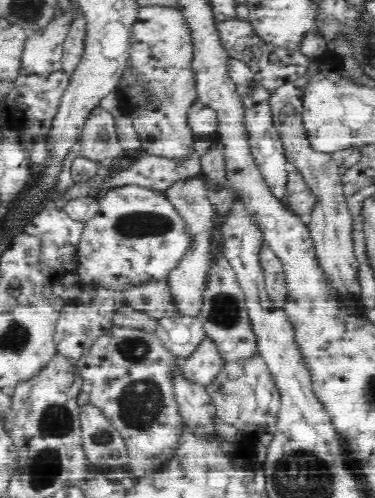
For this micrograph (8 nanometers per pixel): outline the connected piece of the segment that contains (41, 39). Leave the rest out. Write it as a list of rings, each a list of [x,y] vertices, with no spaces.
[[[61,12],[44,30],[30,35],[22,55],[24,75],[48,77],[64,71],[65,40],[72,13]]]

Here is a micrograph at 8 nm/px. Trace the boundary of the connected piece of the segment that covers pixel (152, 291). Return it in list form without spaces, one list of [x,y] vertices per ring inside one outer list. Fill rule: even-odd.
[[[166,279],[142,285],[128,284],[120,292],[123,294],[123,304],[134,310],[145,312],[152,319],[158,320],[176,313],[174,305],[171,304],[172,297]]]

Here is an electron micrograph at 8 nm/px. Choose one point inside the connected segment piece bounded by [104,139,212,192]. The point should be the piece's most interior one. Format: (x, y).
(155, 173)

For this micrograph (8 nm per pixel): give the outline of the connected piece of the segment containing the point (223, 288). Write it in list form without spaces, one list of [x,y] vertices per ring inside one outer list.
[[[218,252],[214,256],[211,254],[209,257],[202,304],[200,304],[196,318],[202,322],[206,335],[216,345],[224,365],[252,360],[259,355],[258,339],[252,329],[244,292],[238,283],[238,276],[222,252]]]

